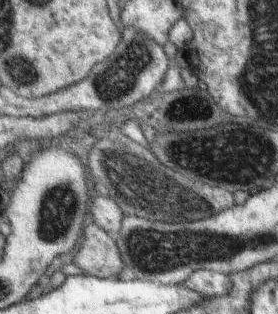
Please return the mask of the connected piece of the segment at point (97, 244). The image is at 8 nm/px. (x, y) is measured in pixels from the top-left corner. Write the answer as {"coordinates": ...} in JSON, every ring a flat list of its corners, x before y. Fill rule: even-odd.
{"coordinates":[[90,223,82,231,82,242,73,257,73,264,83,274,98,278,113,278,119,271,127,273,113,234]]}

